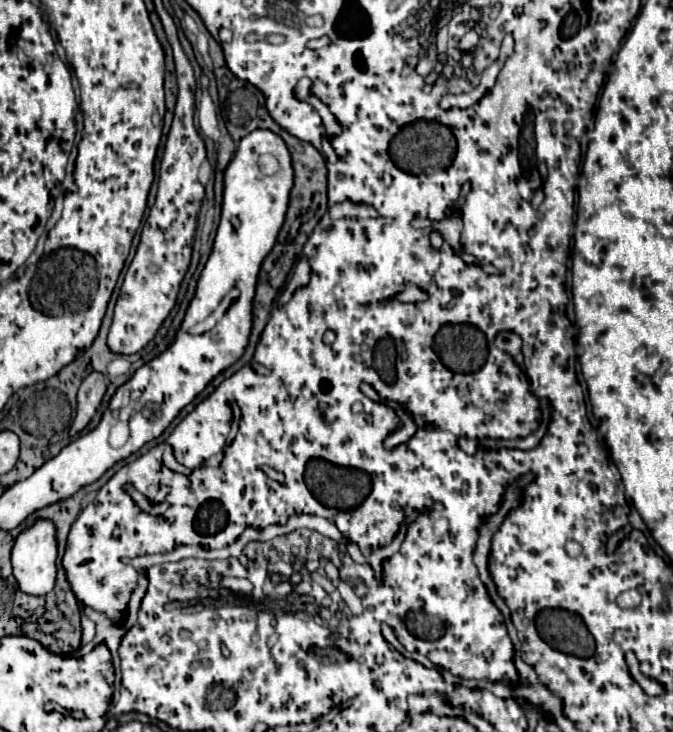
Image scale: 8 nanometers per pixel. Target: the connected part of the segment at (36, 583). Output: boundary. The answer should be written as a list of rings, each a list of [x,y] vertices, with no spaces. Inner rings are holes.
[[[47,519],[35,521],[33,527],[25,529],[17,539],[13,547],[13,575],[19,583],[19,589],[27,595],[45,595],[53,589],[55,585],[55,575],[57,575],[57,541],[55,541],[55,527]]]

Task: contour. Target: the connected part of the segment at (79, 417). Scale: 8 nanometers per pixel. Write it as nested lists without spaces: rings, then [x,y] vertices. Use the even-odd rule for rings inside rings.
[[[89,373],[81,387],[79,387],[79,393],[77,393],[77,415],[75,415],[75,421],[71,425],[71,437],[75,437],[83,427],[87,427],[87,423],[91,421],[91,417],[95,415],[103,395],[105,395],[105,377],[103,373]]]

